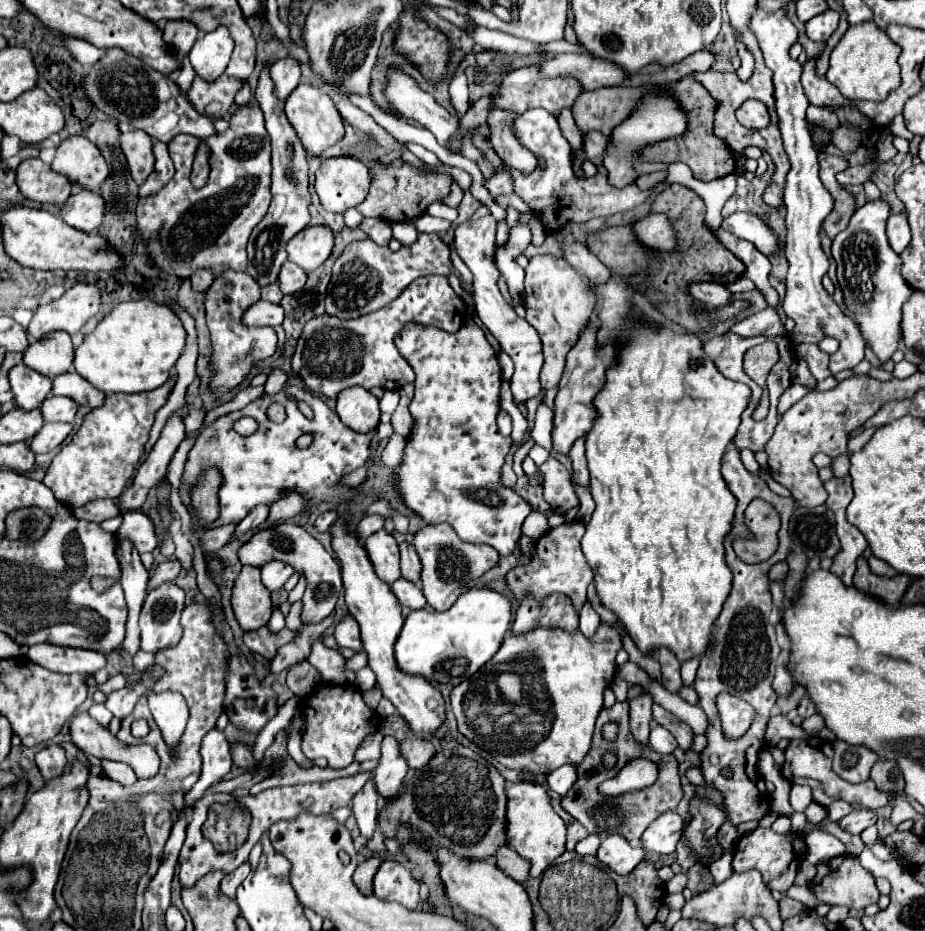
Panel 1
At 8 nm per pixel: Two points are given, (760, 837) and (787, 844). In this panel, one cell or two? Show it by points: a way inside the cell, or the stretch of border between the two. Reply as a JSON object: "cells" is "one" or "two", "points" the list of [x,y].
{"cells":"one","points":[[778,846]]}

